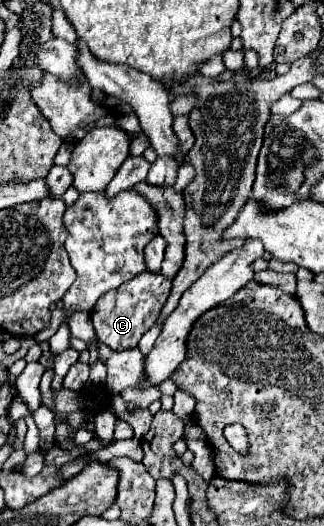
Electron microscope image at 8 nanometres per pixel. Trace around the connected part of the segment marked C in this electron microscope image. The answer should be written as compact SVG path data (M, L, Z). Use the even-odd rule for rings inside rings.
M145 271L137 275L135 279L117 287L115 291L109 291L107 295L103 295L95 303L95 309L91 313L97 339L109 345L113 351L137 347L143 333L155 325L159 311L163 309L163 303L167 301L167 291L171 291L171 281L165 275L151 275Z

